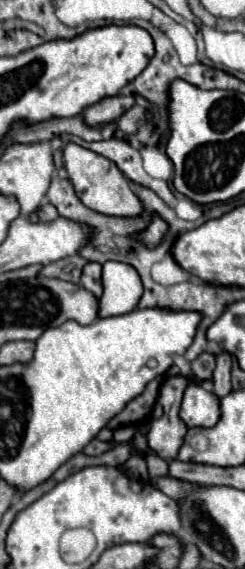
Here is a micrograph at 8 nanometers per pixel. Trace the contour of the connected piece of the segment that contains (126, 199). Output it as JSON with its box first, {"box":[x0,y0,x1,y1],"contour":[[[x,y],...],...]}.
{"box":[64,143,142,217],"contour":[[[68,143],[64,149],[64,169],[76,189],[78,199],[86,207],[100,211],[104,215],[128,215],[128,217],[140,215],[140,211],[142,211],[140,199],[130,189],[130,183],[124,177],[124,173],[110,159],[106,159],[94,151],[88,151],[76,143]]]}

